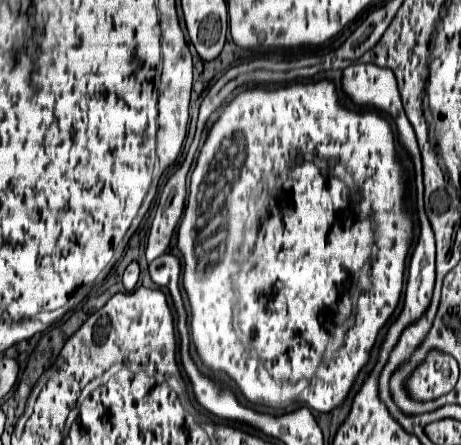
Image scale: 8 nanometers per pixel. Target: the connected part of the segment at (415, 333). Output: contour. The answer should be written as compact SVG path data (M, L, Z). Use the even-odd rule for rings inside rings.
M424 314L420 320L416 320L410 326L406 326L402 336L400 336L400 340L398 340L398 344L392 348L392 352L388 356L386 368L380 374L384 374L388 378L398 368L398 364L402 360L406 360L416 350L416 346L424 340L424 336L430 330L430 324L432 324L432 314Z

